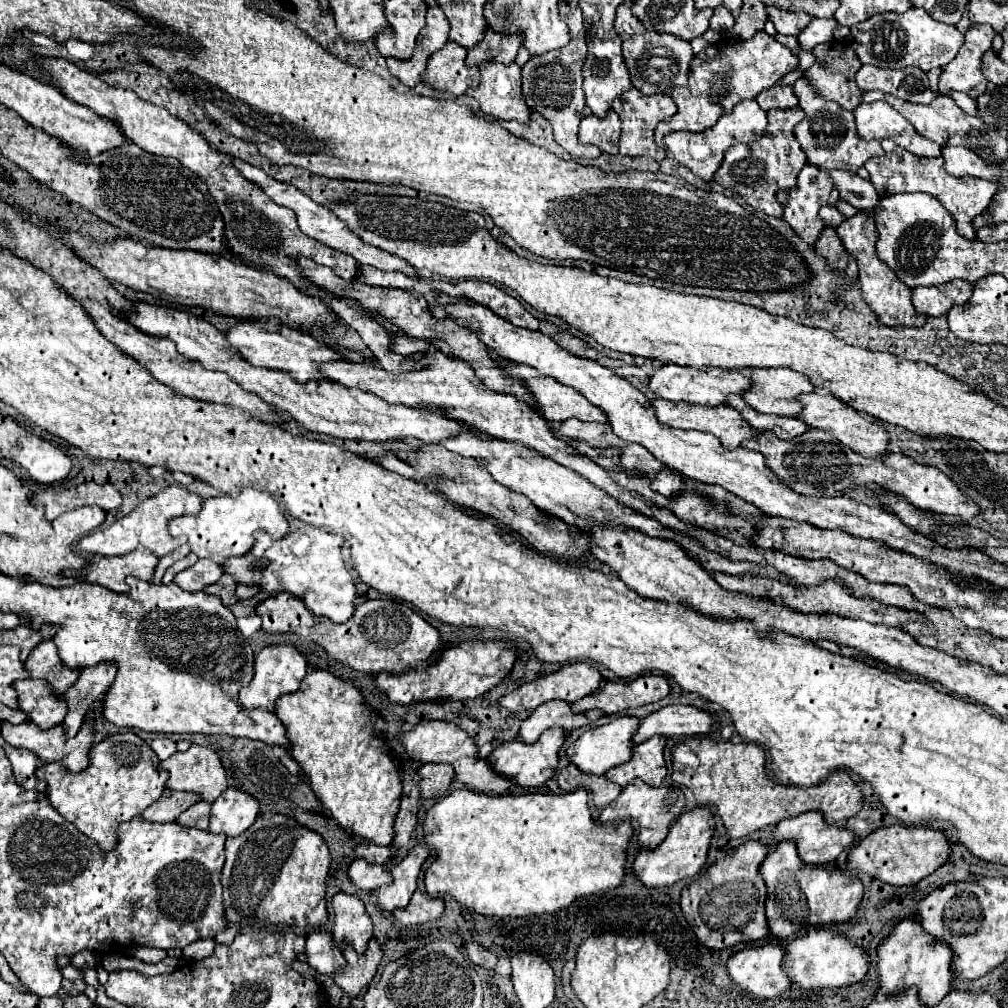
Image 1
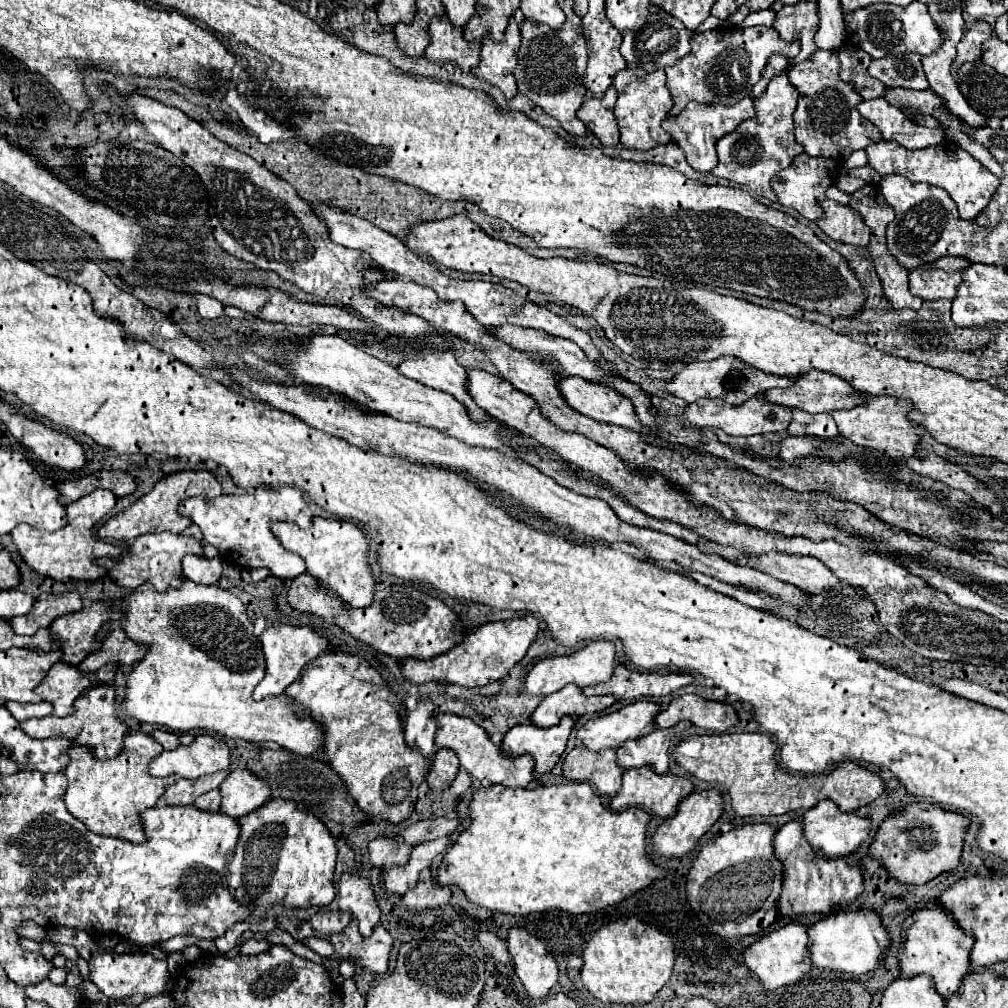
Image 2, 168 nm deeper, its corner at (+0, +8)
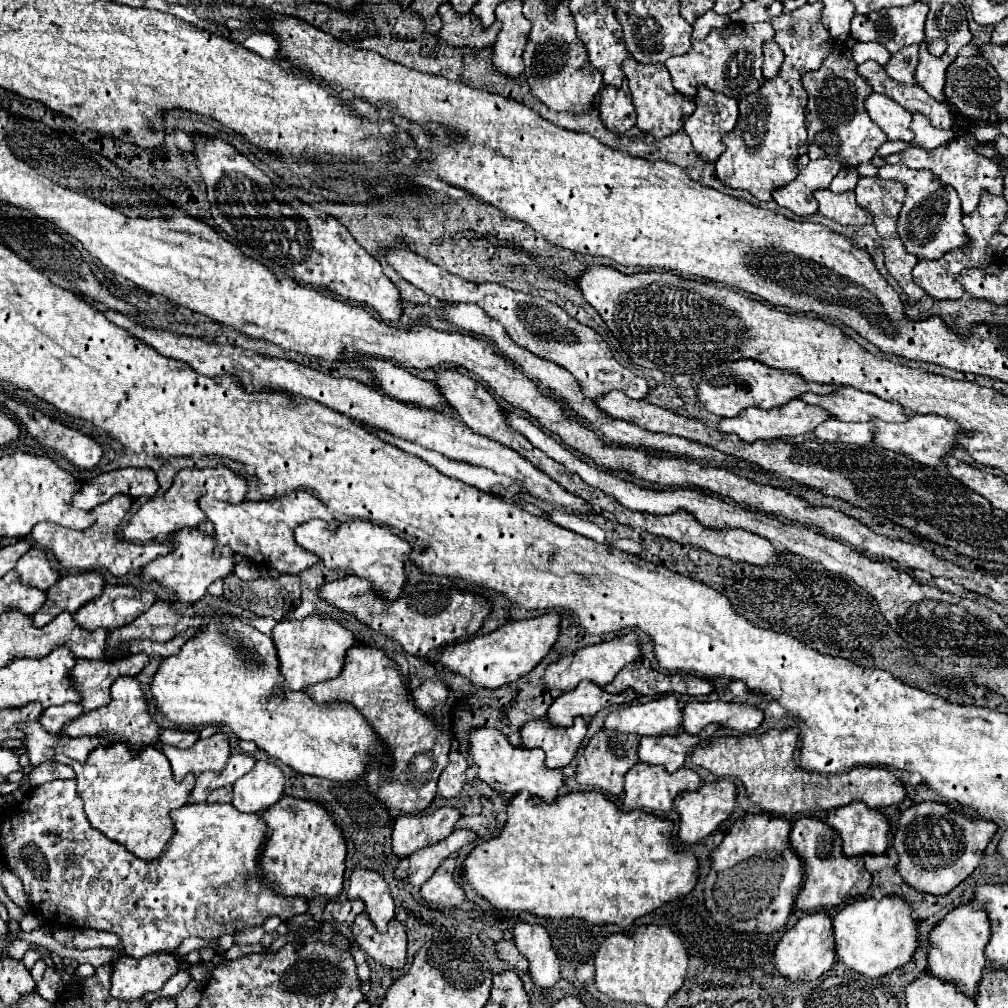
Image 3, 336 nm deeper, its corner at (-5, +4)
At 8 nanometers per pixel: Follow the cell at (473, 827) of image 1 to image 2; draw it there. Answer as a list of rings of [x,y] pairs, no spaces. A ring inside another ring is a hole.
[[[560,784],[538,788],[506,788],[480,786],[468,806],[470,826],[444,854],[438,866],[438,884],[458,886],[468,900],[478,906],[498,910],[504,914],[526,916],[558,908],[572,914],[596,912],[604,906],[618,904],[626,896],[646,888],[652,880],[666,872],[656,868],[646,856],[646,824],[650,820],[646,810],[630,808],[624,812],[610,812],[600,804],[590,784]]]

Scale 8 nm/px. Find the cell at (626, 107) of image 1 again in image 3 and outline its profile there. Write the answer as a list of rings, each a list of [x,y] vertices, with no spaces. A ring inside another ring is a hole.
[[[627,58],[623,62],[623,72],[629,80],[629,88],[637,108],[637,128],[655,136],[657,140],[679,132],[685,116],[695,110],[695,98],[679,96],[679,92],[675,92],[665,64],[641,64],[633,58]]]

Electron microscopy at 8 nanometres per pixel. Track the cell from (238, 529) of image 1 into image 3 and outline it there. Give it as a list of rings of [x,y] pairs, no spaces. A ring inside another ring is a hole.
[[[211,490],[199,500],[201,510],[215,526],[215,540],[219,546],[231,546],[237,554],[247,556],[249,560],[259,562],[263,568],[273,568],[277,572],[299,574],[313,566],[319,558],[313,552],[307,552],[295,542],[293,530],[295,526],[309,522],[313,518],[333,520],[329,508],[309,492],[293,492],[283,496],[283,508],[273,502],[243,502],[243,504],[227,504],[217,498],[217,492]]]

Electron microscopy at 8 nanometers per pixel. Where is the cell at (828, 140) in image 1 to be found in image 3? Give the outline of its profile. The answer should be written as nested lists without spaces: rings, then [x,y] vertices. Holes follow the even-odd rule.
[[[835,46],[833,52],[823,60],[821,68],[815,72],[809,72],[803,76],[803,88],[809,94],[809,104],[807,104],[807,130],[809,130],[809,152],[807,156],[811,160],[817,158],[837,158],[843,166],[859,166],[861,162],[871,162],[871,158],[877,154],[879,146],[883,142],[887,142],[887,136],[881,132],[881,128],[877,124],[871,122],[863,102],[867,96],[873,94],[873,88],[869,86],[867,80],[863,80],[857,72],[855,72],[857,64],[851,56],[851,50],[847,46]]]

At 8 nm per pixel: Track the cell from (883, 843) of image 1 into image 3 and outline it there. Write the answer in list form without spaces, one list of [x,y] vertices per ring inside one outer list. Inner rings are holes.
[[[913,804],[901,814],[899,832],[893,840],[893,848],[899,854],[899,874],[915,890],[923,890],[927,894],[949,894],[973,874],[995,832],[995,822],[967,816],[949,804]]]

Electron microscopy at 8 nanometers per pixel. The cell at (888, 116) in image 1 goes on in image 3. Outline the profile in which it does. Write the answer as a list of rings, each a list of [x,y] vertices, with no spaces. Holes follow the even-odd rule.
[[[871,94],[865,100],[865,108],[871,120],[887,134],[889,140],[911,142],[915,138],[915,134],[911,132],[911,114],[903,106],[895,104],[895,100],[891,100],[889,96]]]

